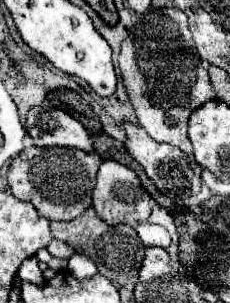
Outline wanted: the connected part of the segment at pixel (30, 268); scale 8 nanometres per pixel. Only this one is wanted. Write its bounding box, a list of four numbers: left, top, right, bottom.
[18,256,44,284]

